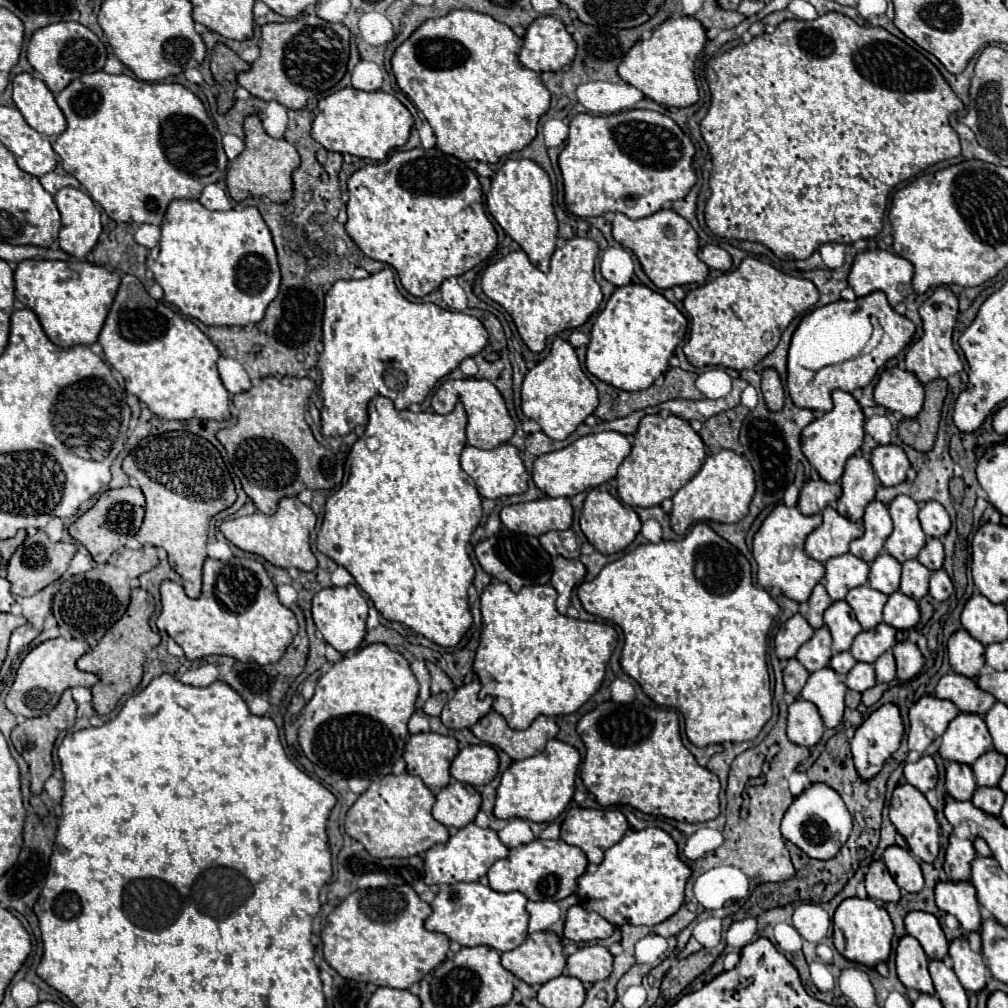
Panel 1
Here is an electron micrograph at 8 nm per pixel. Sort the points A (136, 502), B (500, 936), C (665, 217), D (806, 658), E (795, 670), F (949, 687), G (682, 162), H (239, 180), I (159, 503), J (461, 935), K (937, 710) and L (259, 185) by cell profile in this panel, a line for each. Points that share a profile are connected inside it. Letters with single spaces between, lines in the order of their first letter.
A
B J
C
D
E
F
G
H L
I
K

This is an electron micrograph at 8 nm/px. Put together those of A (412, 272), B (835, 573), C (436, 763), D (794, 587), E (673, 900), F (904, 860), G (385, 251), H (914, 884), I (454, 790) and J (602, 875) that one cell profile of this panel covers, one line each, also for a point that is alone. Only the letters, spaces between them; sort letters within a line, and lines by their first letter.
A G
B
C
D
E J
F H
I

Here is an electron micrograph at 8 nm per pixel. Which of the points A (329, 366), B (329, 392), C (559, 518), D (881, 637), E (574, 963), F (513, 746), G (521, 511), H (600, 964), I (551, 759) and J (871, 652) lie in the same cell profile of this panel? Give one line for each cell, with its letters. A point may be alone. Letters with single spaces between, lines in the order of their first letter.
A B
C G
D J
E H
F
I

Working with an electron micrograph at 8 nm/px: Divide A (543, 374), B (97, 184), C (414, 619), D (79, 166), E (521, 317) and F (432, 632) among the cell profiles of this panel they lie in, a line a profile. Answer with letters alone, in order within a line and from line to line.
A
B D
C F
E

